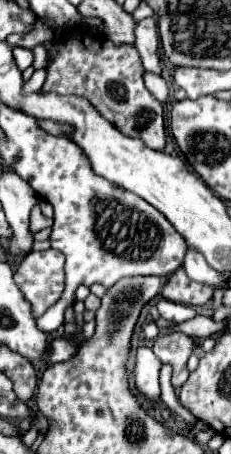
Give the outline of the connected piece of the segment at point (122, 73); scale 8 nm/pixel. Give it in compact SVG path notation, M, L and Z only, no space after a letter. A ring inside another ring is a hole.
M77 28L69 32L67 40L63 42L47 42L45 46L51 52L51 62L47 66L47 80L43 90L45 92L57 92L57 94L79 94L93 102L93 106L101 112L103 118L111 120L123 134L129 134L133 138L141 138L149 148L163 150L165 148L165 126L163 126L163 106L159 100L153 98L153 94L143 84L143 66L139 52L133 46L115 46L107 38L95 38L99 34L79 32L83 28Z

